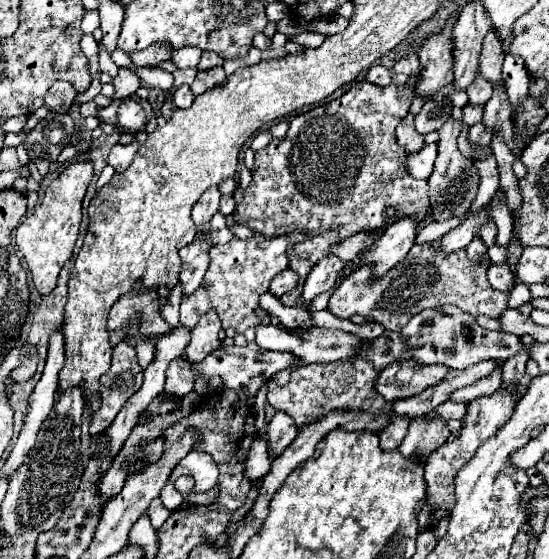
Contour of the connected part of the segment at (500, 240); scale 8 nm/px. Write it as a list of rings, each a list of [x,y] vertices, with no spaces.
[[[506,206],[496,208],[496,212],[492,214],[492,220],[494,220],[496,226],[498,226],[496,244],[506,248],[506,246],[510,244],[510,238],[512,238],[512,216],[510,216],[510,210],[508,210]]]

